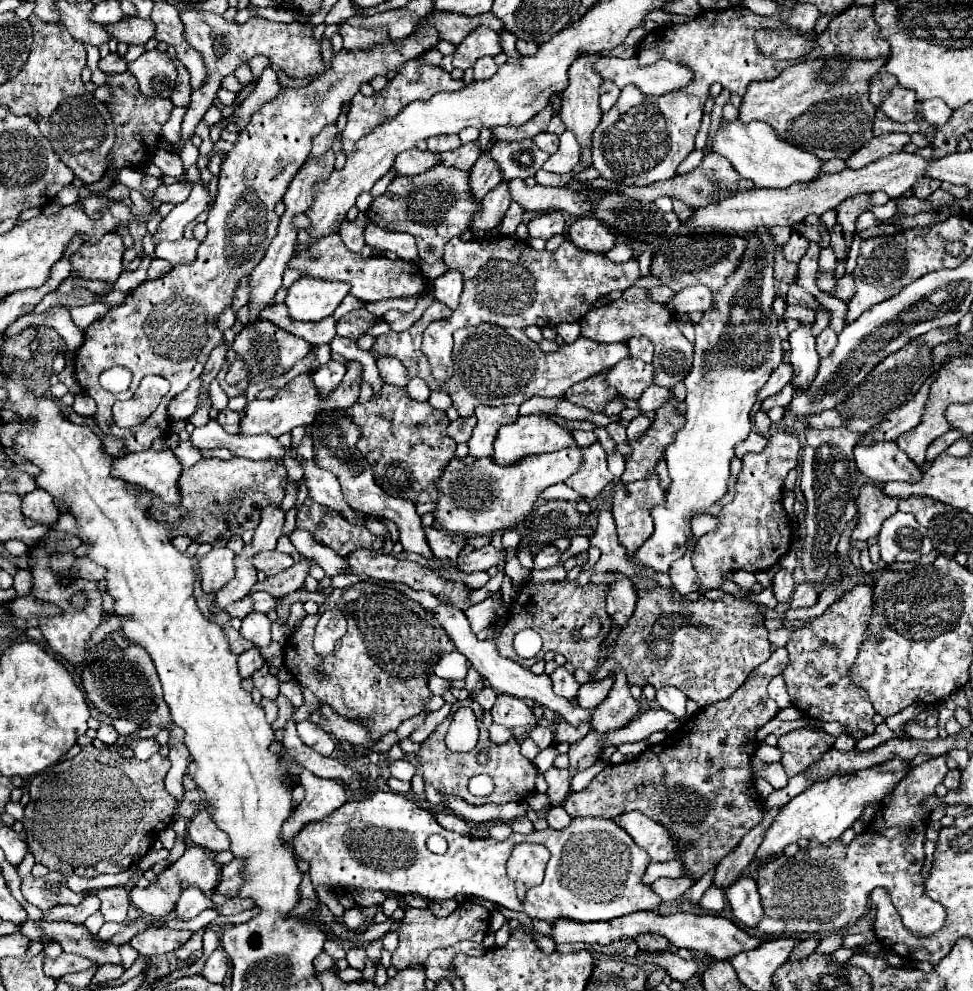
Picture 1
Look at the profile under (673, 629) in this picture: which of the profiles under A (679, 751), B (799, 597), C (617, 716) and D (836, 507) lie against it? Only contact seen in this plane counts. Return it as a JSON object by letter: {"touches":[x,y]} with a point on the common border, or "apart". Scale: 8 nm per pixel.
{"A":{"touches":[739,686]},"B":"apart","C":{"touches":[624,674]},"D":"apart"}

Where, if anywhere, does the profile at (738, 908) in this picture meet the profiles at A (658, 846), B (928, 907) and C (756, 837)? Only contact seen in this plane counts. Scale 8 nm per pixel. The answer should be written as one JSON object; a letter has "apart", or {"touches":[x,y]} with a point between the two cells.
{"A":"apart","B":{"touches":[760,901]},"C":{"touches":[734,881]}}

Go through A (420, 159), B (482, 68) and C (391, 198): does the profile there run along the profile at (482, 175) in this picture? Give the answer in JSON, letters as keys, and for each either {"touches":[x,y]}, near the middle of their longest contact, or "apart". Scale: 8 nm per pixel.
{"A":"apart","B":"apart","C":{"touches":[467,190]}}

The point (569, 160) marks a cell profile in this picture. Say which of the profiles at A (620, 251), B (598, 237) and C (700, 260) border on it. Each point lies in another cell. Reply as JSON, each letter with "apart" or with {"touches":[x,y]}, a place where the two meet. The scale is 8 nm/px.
{"A":"apart","B":"apart","C":"apart"}

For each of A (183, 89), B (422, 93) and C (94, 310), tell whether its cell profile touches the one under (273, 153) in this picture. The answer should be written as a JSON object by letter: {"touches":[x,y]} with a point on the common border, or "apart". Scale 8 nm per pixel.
{"A":"apart","B":{"touches":[410,59]},"C":{"touches":[96,320]}}

